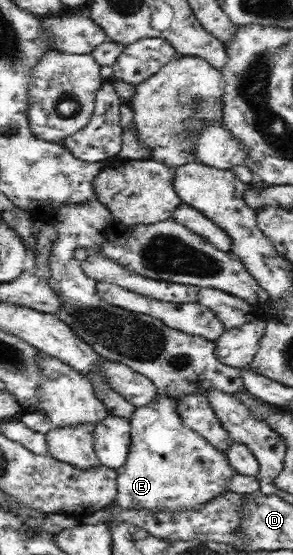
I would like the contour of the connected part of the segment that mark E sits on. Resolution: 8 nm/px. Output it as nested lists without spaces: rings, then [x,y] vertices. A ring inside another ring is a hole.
[[[157,393],[152,401],[138,406],[129,417],[131,423],[131,443],[128,459],[118,468],[118,495],[113,502],[122,508],[142,509],[181,508],[203,504],[216,494],[226,490],[226,480],[235,473],[226,456],[213,451],[213,447],[197,433],[185,426],[180,416],[180,397],[170,393]]]

